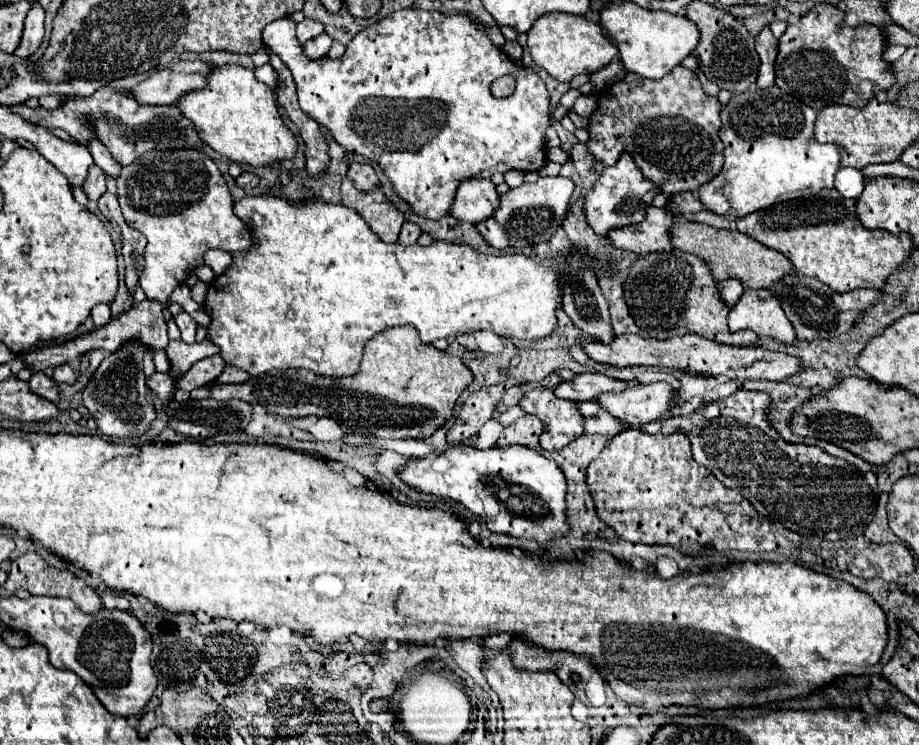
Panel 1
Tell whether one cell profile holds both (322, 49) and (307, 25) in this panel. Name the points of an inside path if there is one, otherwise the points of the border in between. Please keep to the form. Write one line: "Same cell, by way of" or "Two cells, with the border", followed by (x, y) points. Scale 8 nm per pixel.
Two cells, with the border (303, 44), (307, 43), (310, 39), (313, 39), (314, 37), (317, 37), (318, 35), (321, 35), (323, 32), (325, 32)

